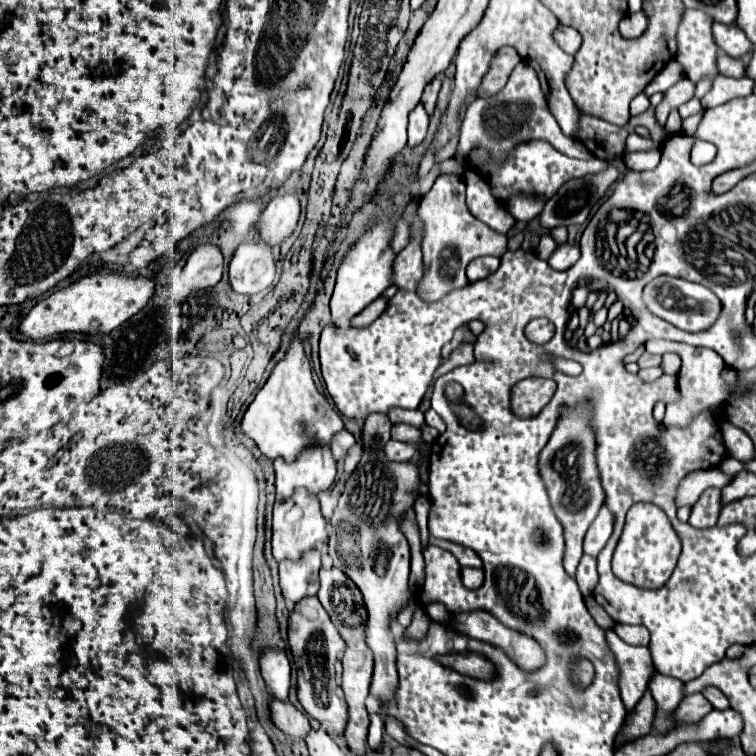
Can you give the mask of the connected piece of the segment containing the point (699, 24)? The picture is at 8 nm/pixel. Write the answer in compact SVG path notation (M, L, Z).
M685 10L677 30L677 56L685 76L695 84L703 77L714 80L717 70L717 44L713 40L713 18L701 10Z

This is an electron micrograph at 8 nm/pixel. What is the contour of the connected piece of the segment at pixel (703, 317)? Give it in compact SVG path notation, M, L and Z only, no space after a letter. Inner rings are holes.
M657 276L645 288L643 302L659 318L671 322L673 326L677 326L681 330L689 330L689 332L699 332L699 330L709 328L717 320L719 310L721 310L719 298L709 288L681 280L681 278L673 278L673 276Z

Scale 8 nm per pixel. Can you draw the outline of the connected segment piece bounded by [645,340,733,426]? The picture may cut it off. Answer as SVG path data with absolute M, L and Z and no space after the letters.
M649 340L645 344L645 348L651 354L675 352L683 360L681 370L677 374L677 386L679 386L681 398L667 406L667 414L665 414L665 420L663 420L665 426L687 426L697 412L703 412L703 410L707 410L713 404L725 402L729 392L733 391L733 388L724 380L721 380L721 376L719 376L721 370L723 370L723 358L717 352L709 350L709 348L691 348L691 346L687 346L685 343L667 340Z

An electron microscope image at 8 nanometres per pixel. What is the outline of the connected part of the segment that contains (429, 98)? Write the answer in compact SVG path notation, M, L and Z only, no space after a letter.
M437 76L435 80L431 80L427 86L425 86L425 92L423 92L423 106L429 114L433 114L433 108L435 108L435 102L437 102L437 94L439 94L439 88L441 88L441 76Z

